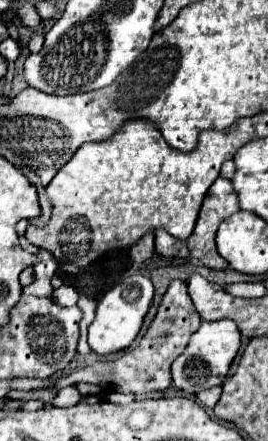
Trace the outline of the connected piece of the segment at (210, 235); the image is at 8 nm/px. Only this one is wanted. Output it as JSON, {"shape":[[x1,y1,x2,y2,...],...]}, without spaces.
{"shape":[[218,178,218,180,210,186,210,190,208,190,208,194,206,194,206,198,204,198,204,202,202,202,200,216,198,216,198,220,196,220,196,226,194,226,194,232,190,234,190,238,188,238,188,240,176,240,176,238,172,238,166,230,156,228,156,230,154,230,154,236,156,236,156,252,162,254,162,256,170,256,170,258,172,258,172,250,174,250,174,252,178,252,178,256,182,256,182,258,192,256,192,258,200,260,200,262,202,262,204,266,208,266,208,268,214,268,214,270,224,270,224,268,228,268,228,262,226,262,226,260,218,254,218,250,216,250,214,236,216,236,218,224,220,224,224,218,228,218,230,214,238,212,238,210,240,210,238,194,236,194,236,190,234,190,234,186,232,186,232,180,228,180,228,178]]}

